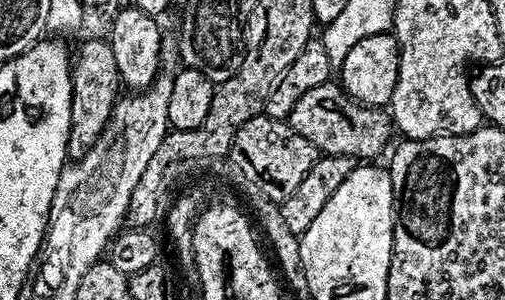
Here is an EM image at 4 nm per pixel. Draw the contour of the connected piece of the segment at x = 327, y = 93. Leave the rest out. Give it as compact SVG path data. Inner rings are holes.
M338 83L313 86L297 97L289 117L291 129L305 138L320 153L328 156L353 156L359 162L371 162L388 146L395 126L390 115L379 106L361 104Z

